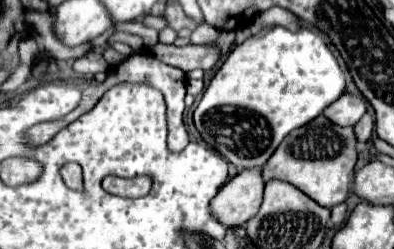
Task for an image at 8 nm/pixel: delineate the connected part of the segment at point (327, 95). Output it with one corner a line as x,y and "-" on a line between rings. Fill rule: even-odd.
267,27
231,49
225,63
211,77
209,87
205,89
193,113
193,121
203,141
231,161
237,169
263,167
289,131
313,121
323,113
325,107
337,101
343,91
343,71
317,33
311,29
301,29
295,33
287,27

